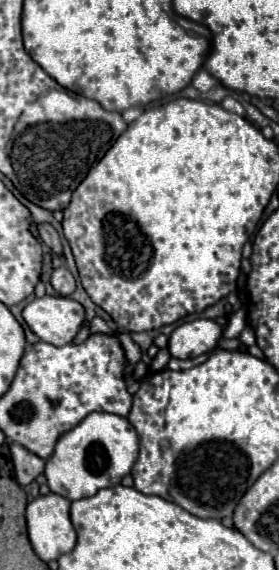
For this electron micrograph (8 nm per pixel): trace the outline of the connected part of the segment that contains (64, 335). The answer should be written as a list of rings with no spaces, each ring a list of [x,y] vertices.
[[[44,295],[26,307],[22,317],[42,341],[50,345],[66,345],[72,343],[76,333],[82,329],[86,311],[72,297]]]

